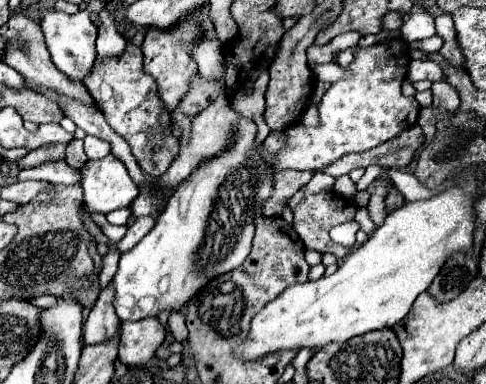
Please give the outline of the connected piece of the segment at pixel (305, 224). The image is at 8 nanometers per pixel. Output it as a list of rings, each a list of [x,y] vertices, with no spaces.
[[[325,191],[325,197],[295,197],[291,203],[289,203],[293,215],[295,215],[295,221],[293,221],[293,227],[295,231],[299,233],[299,237],[303,239],[305,247],[307,249],[315,249],[319,253],[333,253],[337,255],[339,259],[343,259],[347,255],[347,247],[331,241],[329,237],[329,231],[331,227],[339,225],[339,223],[345,223],[345,221],[353,221],[355,213],[357,213],[357,205],[353,205],[349,199],[341,197],[339,193],[329,193]]]

